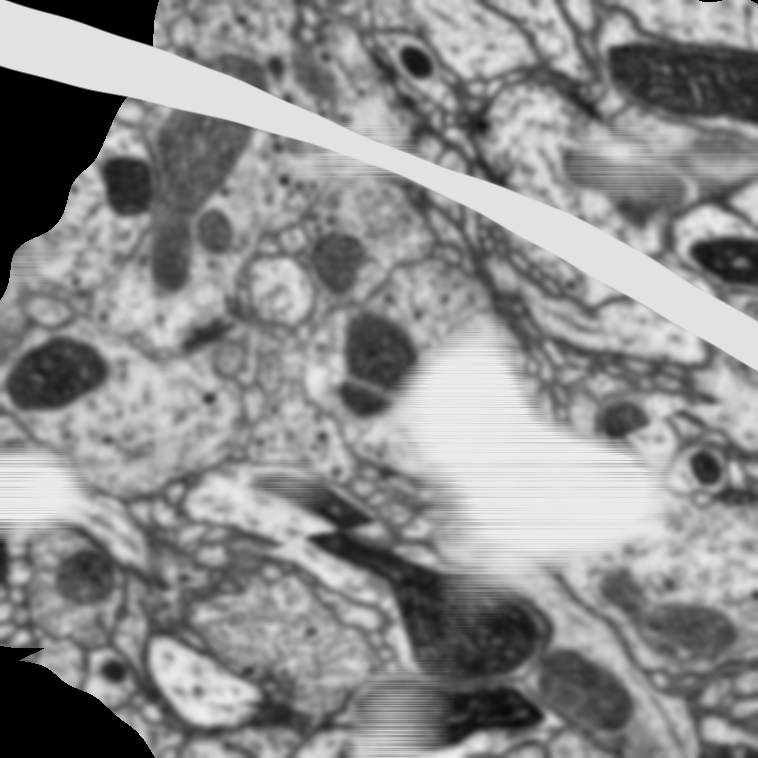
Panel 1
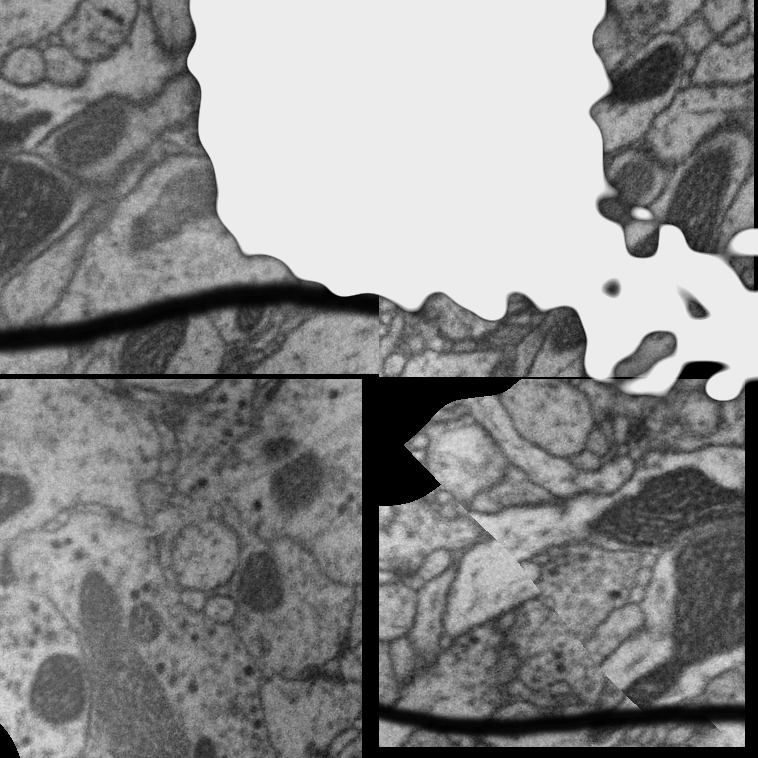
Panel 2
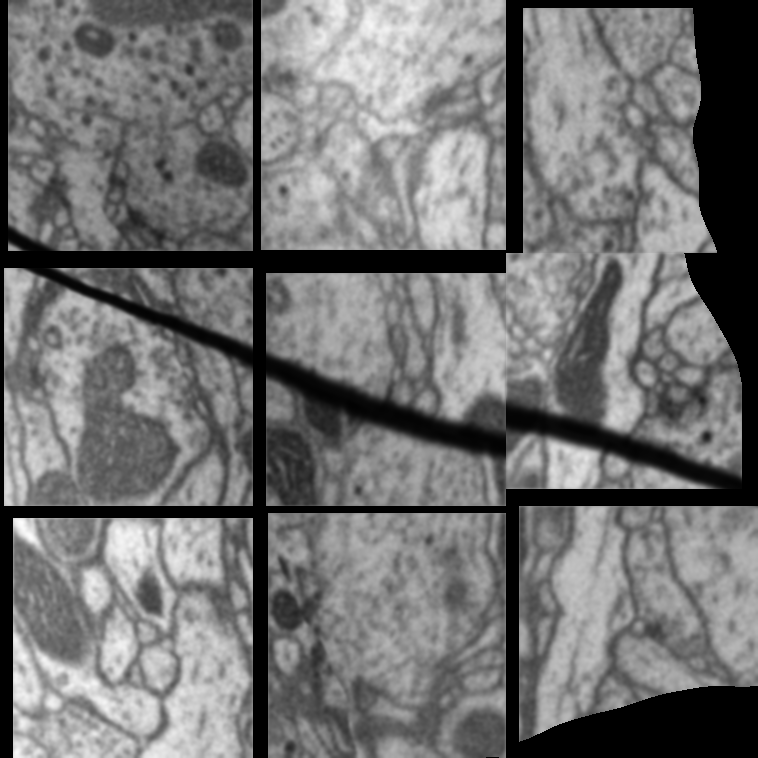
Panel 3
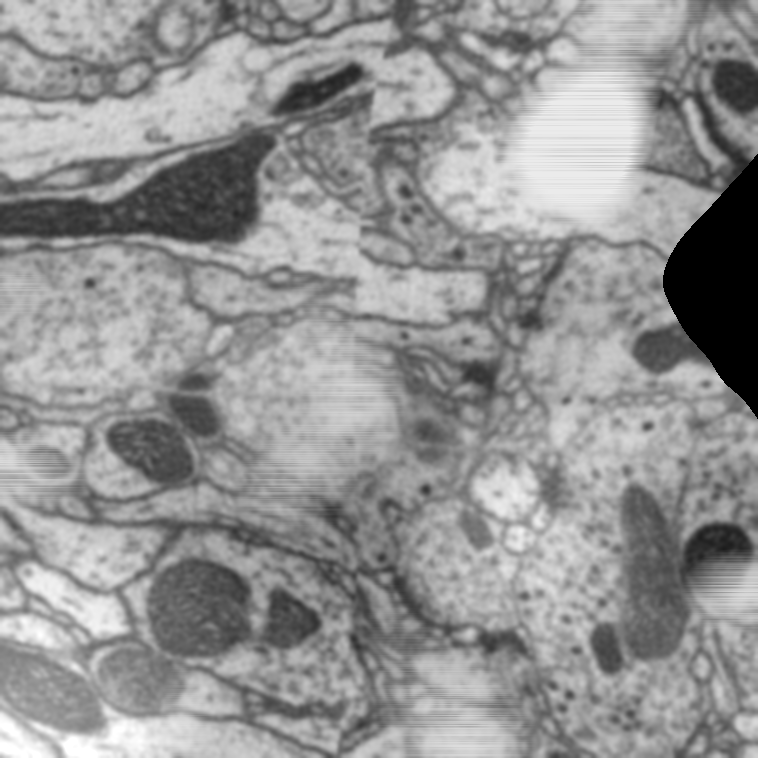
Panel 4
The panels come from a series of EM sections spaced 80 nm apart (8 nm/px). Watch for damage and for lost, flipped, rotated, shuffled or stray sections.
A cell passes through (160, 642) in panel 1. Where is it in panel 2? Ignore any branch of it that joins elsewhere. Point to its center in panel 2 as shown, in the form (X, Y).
(669, 496)

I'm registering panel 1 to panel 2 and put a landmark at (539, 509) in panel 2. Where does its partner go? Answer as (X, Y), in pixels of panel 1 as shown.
(281, 736)

